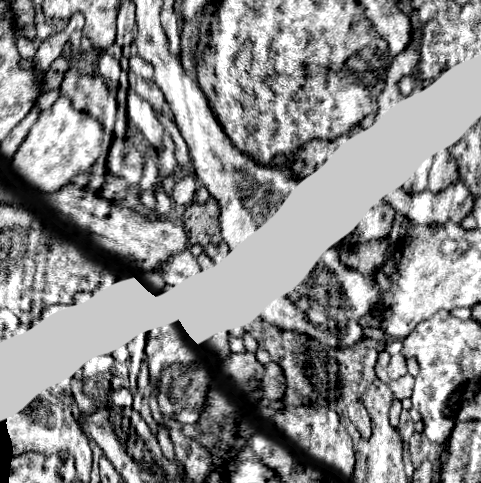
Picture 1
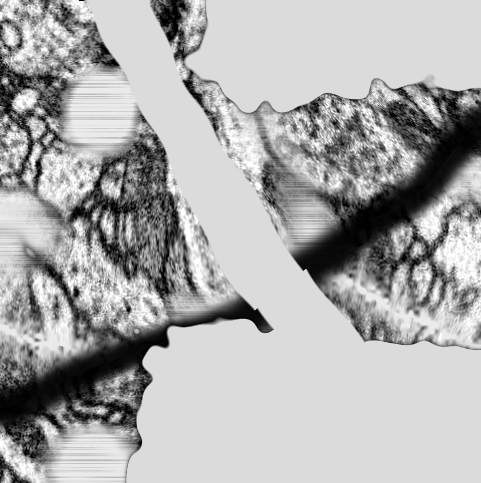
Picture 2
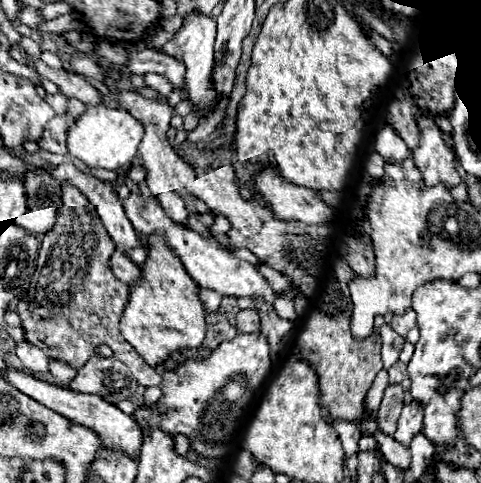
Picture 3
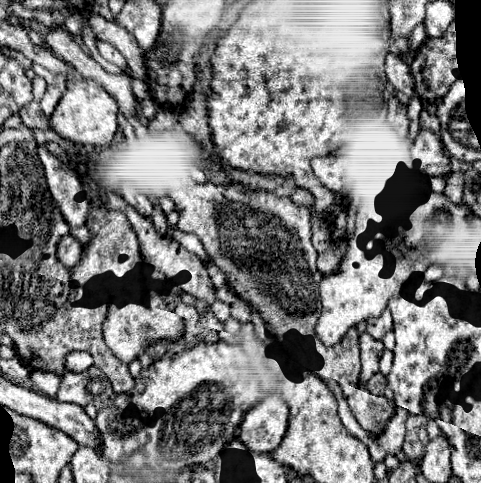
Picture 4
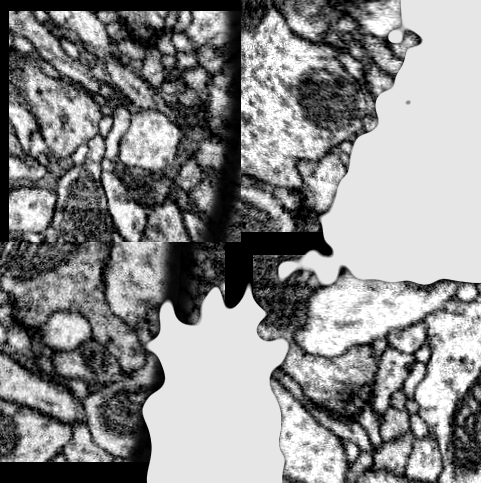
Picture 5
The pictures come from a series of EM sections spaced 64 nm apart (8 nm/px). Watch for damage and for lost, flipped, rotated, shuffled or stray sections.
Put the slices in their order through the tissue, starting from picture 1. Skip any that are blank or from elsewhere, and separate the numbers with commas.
1, 2, 3, 4, 5

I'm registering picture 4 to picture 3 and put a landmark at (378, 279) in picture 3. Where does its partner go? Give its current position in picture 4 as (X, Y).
(353, 278)

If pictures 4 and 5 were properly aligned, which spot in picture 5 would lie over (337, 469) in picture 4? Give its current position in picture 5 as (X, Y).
(300, 459)

